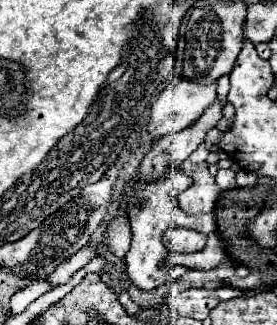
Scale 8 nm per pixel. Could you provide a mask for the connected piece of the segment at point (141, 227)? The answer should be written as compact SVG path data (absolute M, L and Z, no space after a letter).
M171 168L161 180L157 180L157 184L141 184L135 178L127 184L127 192L133 192L133 196L137 196L137 204L129 206L129 224L131 224L131 232L133 232L133 240L131 240L131 248L125 256L127 262L127 272L129 278L135 286L139 286L141 290L153 290L161 284L169 284L171 280L183 276L183 266L169 266L165 260L169 256L169 250L165 248L163 236L165 230L169 230L171 226L185 226L185 228L195 228L199 232L215 232L217 224L215 224L215 216L211 214L195 214L189 216L179 208L177 196L191 186L191 178L185 176L179 168Z

